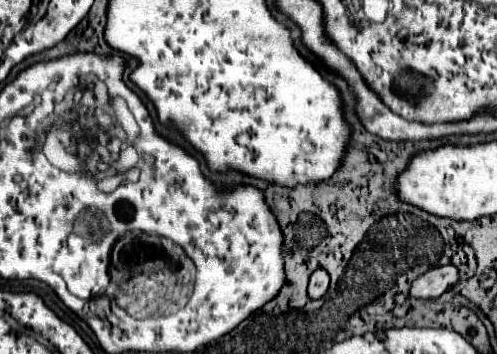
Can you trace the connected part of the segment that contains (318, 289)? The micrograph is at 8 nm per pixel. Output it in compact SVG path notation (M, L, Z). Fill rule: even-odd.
M316 269L316 271L310 275L308 293L310 293L314 299L322 297L322 295L326 293L326 289L328 289L328 283L330 283L330 279L328 279L328 273L326 273L324 269Z

